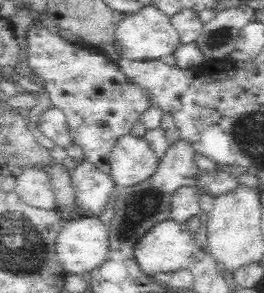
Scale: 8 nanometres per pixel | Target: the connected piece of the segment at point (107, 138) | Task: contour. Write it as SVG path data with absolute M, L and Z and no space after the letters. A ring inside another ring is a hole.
M34 21L30 29L27 31L27 42L29 45L29 57L27 58L27 63L29 64L30 68L32 68L32 72L36 77L44 78L44 89L50 94L52 105L60 108L64 112L65 118L67 119L66 125L71 142L74 142L74 144L76 144L80 150L82 150L84 153L85 161L88 162L88 164L92 165L94 169L98 169L100 172L108 174L108 172L110 172L110 165L108 164L110 152L116 148L120 138L128 136L128 133L136 125L138 118L149 108L147 99L136 86L131 86L128 84L124 74L120 72L115 61L107 59L100 52L97 52L93 47L83 45L82 43L70 43L66 41L57 33L48 30L48 28L45 28L44 24L45 23L40 21Z

